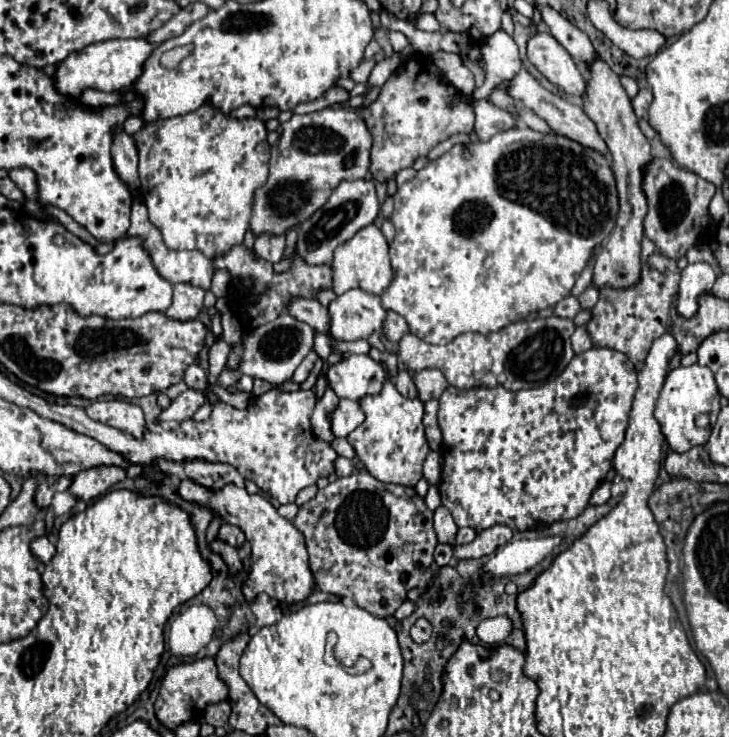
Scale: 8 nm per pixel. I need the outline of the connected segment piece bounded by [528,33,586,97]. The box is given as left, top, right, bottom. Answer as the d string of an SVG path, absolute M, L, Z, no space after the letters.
M536 33L528 39L528 59L550 83L570 95L584 95L586 79L582 71L570 53L550 33Z

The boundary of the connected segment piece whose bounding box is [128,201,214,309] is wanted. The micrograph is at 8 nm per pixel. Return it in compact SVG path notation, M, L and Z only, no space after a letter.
M134 201L134 205L132 205L132 225L130 225L130 229L128 229L128 235L136 235L136 237L142 237L142 239L144 239L144 249L152 255L154 267L156 267L156 271L158 271L164 279L168 279L170 283L190 283L190 285L202 287L202 289L206 291L206 295L208 295L206 305L212 309L212 305L214 305L214 297L212 297L212 293L210 293L210 283L212 283L212 275L214 275L212 261L206 259L206 257L204 257L202 253L198 253L198 251L170 251L170 249L164 245L164 241L162 241L158 229L154 229L154 225L150 225L148 213L146 213L146 205L144 205L142 201Z

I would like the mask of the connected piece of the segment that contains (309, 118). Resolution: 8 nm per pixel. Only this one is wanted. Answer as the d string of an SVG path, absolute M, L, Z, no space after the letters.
M326 107L322 111L308 113L308 115L292 115L290 121L280 125L278 133L280 133L280 139L278 139L280 155L272 155L268 181L264 187L256 189L256 195L254 195L254 211L252 211L252 221L250 221L250 229L254 231L254 235L286 233L292 225L300 225L316 209L320 209L328 201L330 193L338 187L340 181L364 179L370 173L372 135L364 119L358 117L354 109Z

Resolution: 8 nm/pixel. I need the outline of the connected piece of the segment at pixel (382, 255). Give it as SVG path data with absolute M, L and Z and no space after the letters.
M368 225L366 229L360 229L352 239L348 239L346 243L338 247L334 251L332 269L334 269L334 289L332 291L336 295L342 295L354 287L380 295L394 281L394 269L388 257L388 241L376 225Z

